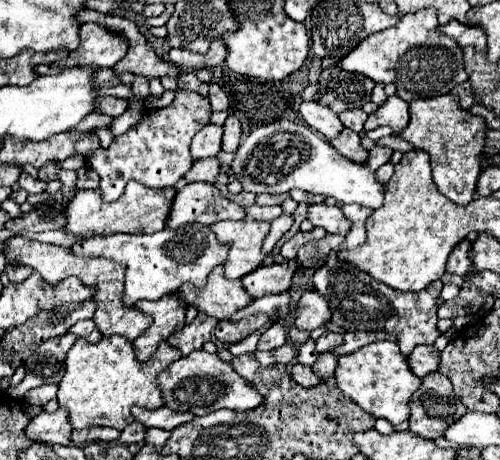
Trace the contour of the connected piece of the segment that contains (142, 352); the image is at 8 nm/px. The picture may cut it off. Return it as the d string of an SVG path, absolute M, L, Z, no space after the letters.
M173 294L173 296L163 296L161 300L155 300L155 302L139 300L135 306L141 312L153 316L153 326L147 328L147 332L133 342L137 358L141 362L147 362L157 350L157 344L161 340L167 340L173 332L185 326L187 302L183 300L183 296Z

